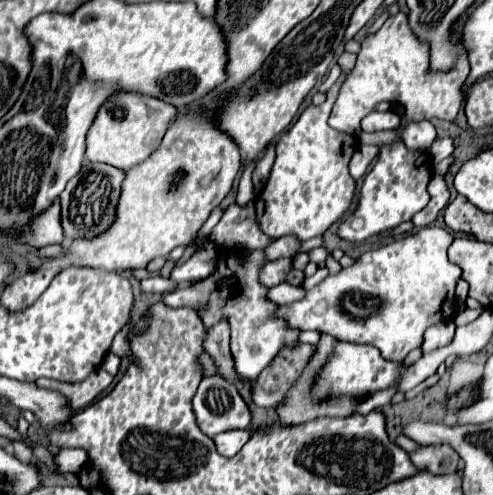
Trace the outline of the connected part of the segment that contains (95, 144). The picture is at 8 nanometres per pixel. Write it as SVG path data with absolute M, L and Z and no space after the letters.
M114 94L96 116L88 138L84 162L106 162L122 170L130 170L144 162L162 142L170 122L176 118L178 108L144 94Z

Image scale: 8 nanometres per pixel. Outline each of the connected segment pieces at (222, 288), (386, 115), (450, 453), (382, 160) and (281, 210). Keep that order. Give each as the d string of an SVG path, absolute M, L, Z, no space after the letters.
M218 250L216 272L208 278L194 280L188 288L180 292L180 298L172 298L174 306L188 306L198 312L204 326L214 326L222 320L228 322L232 330L232 356L236 362L236 372L242 378L254 382L258 374L284 350L298 344L300 330L290 328L284 318L276 318L278 304L266 298L268 286L260 282L260 270L268 262L264 250L244 250L244 258L236 250Z
M388 110L388 112L370 112L366 116L366 120L362 120L362 130L364 132L376 132L376 130L388 130L388 128L396 128L400 122L400 118Z
M448 444L424 446L410 454L416 468L426 468L432 474L454 474L458 470L458 454Z
M404 144L382 146L372 170L364 176L364 184L360 188L360 204L354 210L352 218L338 228L338 234L350 242L366 240L382 230L396 228L402 222L412 220L416 212L420 212L428 204L428 180L432 162L428 154L410 152Z
M348 72L344 76L340 76L336 80L336 84L328 90L328 100L318 104L318 106L308 106L302 116L298 118L298 122L280 136L278 144L276 144L276 160L274 166L270 170L270 175L264 186L260 196L256 199L256 218L262 224L262 230L268 232L268 236L272 238L280 238L286 234L294 234L300 240L308 240L314 236L324 234L338 218L344 216L344 212L352 206L354 200L354 192L356 192L356 180L350 176L350 158L352 158L352 146L350 146L350 154L348 158L342 154L344 150L344 142L342 142L342 134L338 130L334 130L328 124L328 116L330 110L334 106L334 100L338 96L338 90L342 86L342 82L348 78Z

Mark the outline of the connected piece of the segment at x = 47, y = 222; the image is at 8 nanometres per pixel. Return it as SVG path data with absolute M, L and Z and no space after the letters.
M56 200L52 210L40 214L40 222L32 226L36 230L32 246L48 246L48 244L60 244L62 242L62 226L60 226L60 202Z

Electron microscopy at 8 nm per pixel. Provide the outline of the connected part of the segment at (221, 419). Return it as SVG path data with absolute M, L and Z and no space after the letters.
M220 374L206 376L192 400L192 410L200 430L214 438L234 428L250 428L250 410L238 394L236 386Z

